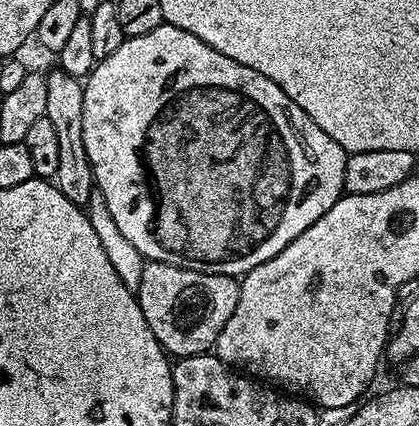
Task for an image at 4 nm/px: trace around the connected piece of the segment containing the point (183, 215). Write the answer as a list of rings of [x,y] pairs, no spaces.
[[[162,22],[151,33],[126,37],[123,45],[111,53],[111,57],[100,60],[83,86],[83,149],[87,149],[87,161],[93,170],[93,182],[96,190],[103,197],[111,217],[115,217],[115,225],[119,225],[119,233],[139,249],[145,260],[151,263],[166,263],[183,269],[195,269],[199,273],[215,273],[243,277],[255,265],[263,265],[263,261],[271,261],[275,253],[287,249],[303,229],[315,225],[331,205],[341,198],[345,191],[343,185],[343,169],[347,152],[338,143],[331,141],[275,81],[267,81],[263,73],[255,73],[255,69],[247,69],[247,65],[239,65],[239,61],[231,61],[231,57],[223,57],[219,49],[211,49],[195,33],[187,33],[175,25]]]

